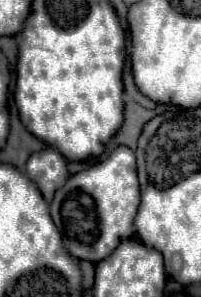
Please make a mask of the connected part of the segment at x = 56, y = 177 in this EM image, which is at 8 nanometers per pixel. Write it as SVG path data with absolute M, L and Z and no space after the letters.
M44 148L40 152L34 152L28 158L26 174L40 188L44 200L46 202L52 202L54 192L60 186L64 186L64 182L68 178L66 160L64 160L64 156L58 150Z

